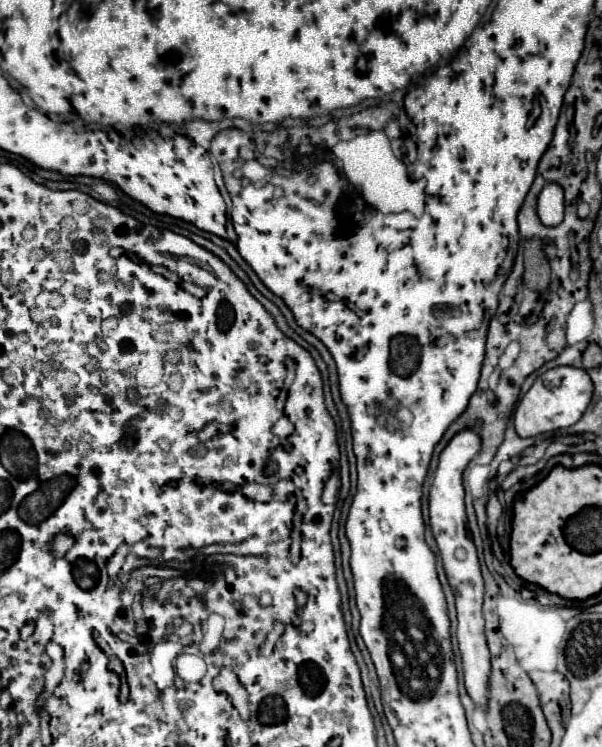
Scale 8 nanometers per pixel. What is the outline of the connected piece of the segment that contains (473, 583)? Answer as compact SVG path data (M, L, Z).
M476 429L458 431L450 443L440 453L438 469L434 475L434 483L430 487L428 503L430 503L430 527L434 539L440 549L440 557L444 563L444 571L448 583L456 597L458 611L458 647L462 655L464 669L464 685L472 701L480 707L486 707L486 691L488 691L488 675L490 675L490 651L484 637L484 617L482 617L482 597L484 597L484 581L480 575L480 563L476 555L476 547L466 531L466 513L464 513L464 487L462 487L462 471L472 461L472 457L480 451L482 439Z

